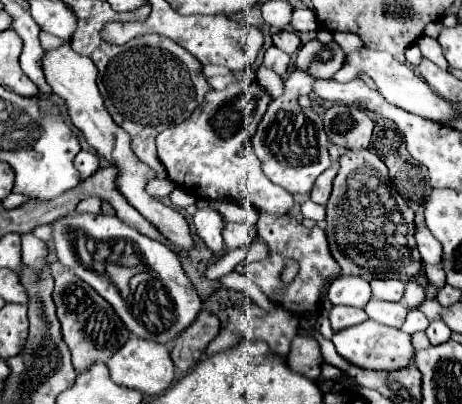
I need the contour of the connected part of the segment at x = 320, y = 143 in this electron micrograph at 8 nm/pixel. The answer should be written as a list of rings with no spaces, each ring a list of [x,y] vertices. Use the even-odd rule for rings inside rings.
[[[304,69],[292,71],[284,81],[284,95],[268,105],[268,111],[264,113],[256,133],[252,135],[252,147],[256,157],[262,161],[264,175],[292,195],[308,195],[316,177],[330,167],[328,137],[324,133],[322,119],[314,109],[302,109],[296,103],[299,96],[309,95],[313,91],[314,81],[314,75]]]

